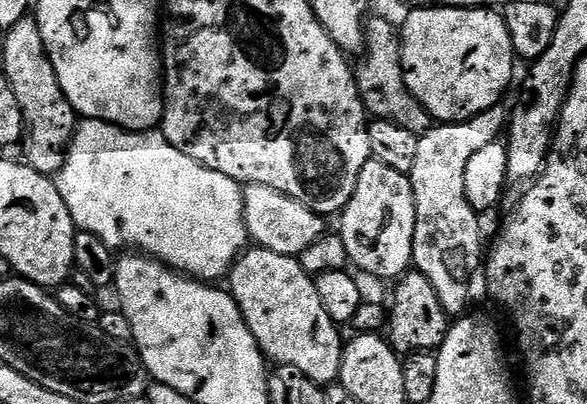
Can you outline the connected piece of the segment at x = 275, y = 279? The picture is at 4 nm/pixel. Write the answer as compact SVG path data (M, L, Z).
M262 247L248 248L235 258L229 274L230 281L229 292L241 311L243 322L249 327L253 339L268 362L276 361L276 366L293 369L320 387L327 387L330 381L338 382L345 341L344 338L339 338L340 326L329 319L329 311L325 311L321 297L317 295L315 277L304 271L298 257L286 257Z

